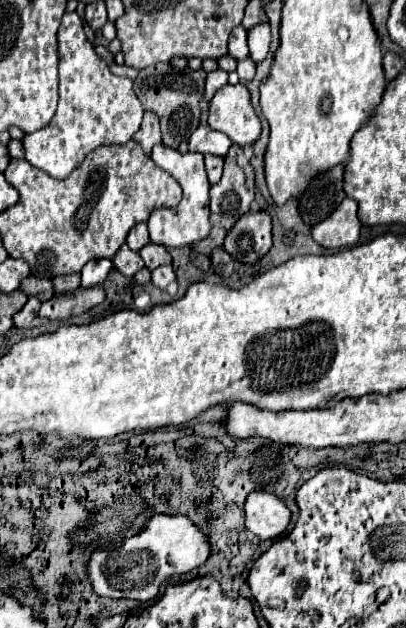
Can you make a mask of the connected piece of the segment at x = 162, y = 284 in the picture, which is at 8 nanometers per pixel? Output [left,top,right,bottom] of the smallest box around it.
[151,267,175,291]

